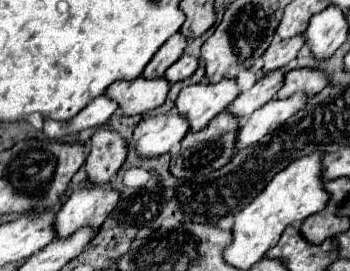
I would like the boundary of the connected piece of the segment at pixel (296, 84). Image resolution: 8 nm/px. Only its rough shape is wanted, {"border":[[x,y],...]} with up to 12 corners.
{"border":[[296,68],[276,98],[290,98],[300,90],[310,96],[326,86],[328,78],[314,68]]}

